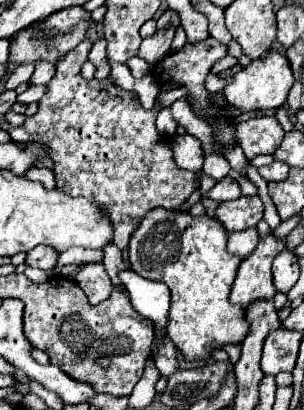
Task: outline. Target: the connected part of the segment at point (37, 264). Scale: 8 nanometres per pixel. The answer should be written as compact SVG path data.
M36 246L28 252L26 256L26 264L34 266L34 268L42 268L42 270L52 270L58 262L58 250L52 250L50 246Z

